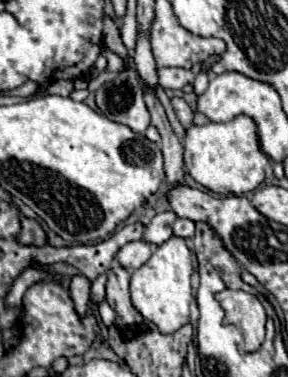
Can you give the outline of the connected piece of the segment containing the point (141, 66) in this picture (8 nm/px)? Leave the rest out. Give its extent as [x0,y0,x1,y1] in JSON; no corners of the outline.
[136,32,158,87]

